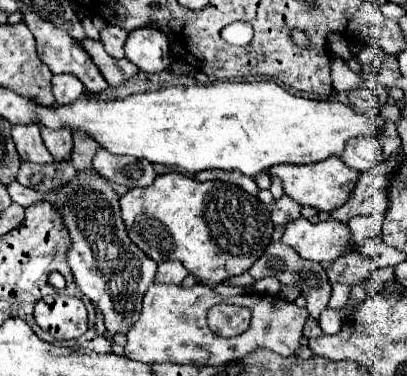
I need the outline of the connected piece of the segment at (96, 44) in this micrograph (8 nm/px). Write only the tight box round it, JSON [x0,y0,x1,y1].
[80,38,138,86]

